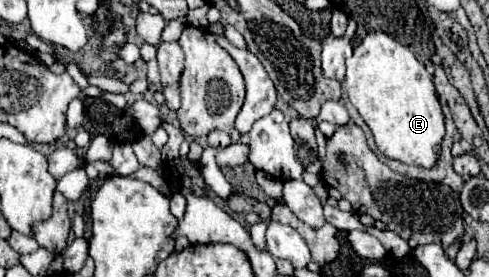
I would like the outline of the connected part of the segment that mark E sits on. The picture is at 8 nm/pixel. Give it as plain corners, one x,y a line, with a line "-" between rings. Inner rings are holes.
368,32
362,38
362,42
354,48
354,54
346,62
346,66
348,66
346,78
344,78
346,94
350,102
354,104
354,108
360,112
362,120
372,130
378,150
386,158
392,158
404,164
416,164
422,168
434,166
434,162
438,162
438,150
440,150
446,126
444,126
444,114
442,114
436,90
434,90
434,82
426,66
420,64
406,46
402,46
400,42
396,42
384,32

